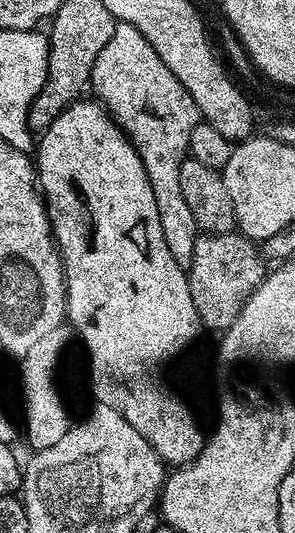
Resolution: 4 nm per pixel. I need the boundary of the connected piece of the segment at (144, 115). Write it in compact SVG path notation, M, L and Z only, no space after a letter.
M116 21L109 44L101 48L101 56L97 56L93 64L89 90L96 94L92 95L141 156L141 164L145 164L149 184L157 200L165 244L169 244L169 252L179 266L190 266L197 229L181 192L180 173L182 162L188 157L189 132L193 132L201 120L197 104L193 104L193 96L189 96L181 80L165 68L165 60L153 52L153 44L149 44L149 40L145 40L133 24L120 21Z

